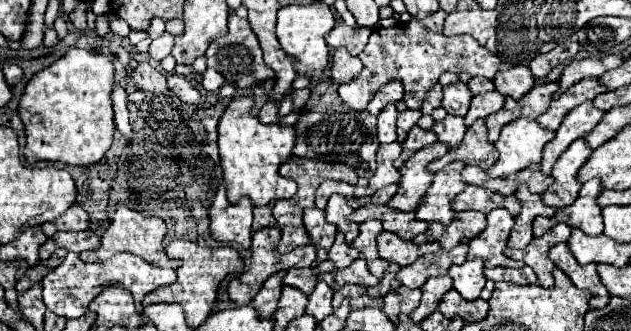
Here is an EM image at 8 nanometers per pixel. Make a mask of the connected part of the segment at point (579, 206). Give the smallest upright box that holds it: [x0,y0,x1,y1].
[534,180,604,236]

